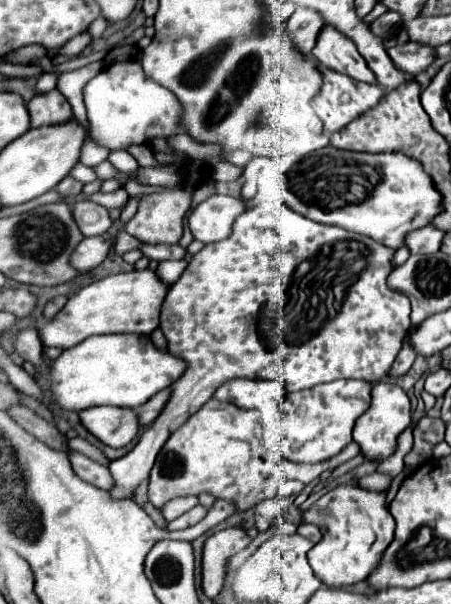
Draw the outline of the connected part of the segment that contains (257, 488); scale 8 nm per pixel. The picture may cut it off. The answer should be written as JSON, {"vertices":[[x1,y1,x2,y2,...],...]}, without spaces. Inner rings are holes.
{"vertices":[[210,399,202,409,198,409,180,429,176,429,164,443,156,457,156,463,148,479,148,499,156,509,164,503,200,493,214,495,216,499,226,499,234,503,238,513,248,511,256,503,276,495,278,487,290,479,300,479,304,485,320,477,326,469,336,469,348,459,360,453,358,443,350,443,342,453,328,461,316,465,298,465,286,461,284,455,270,451,266,439,272,427,276,427,280,417,280,403,264,405,262,409,238,409,232,403,220,403]]}

